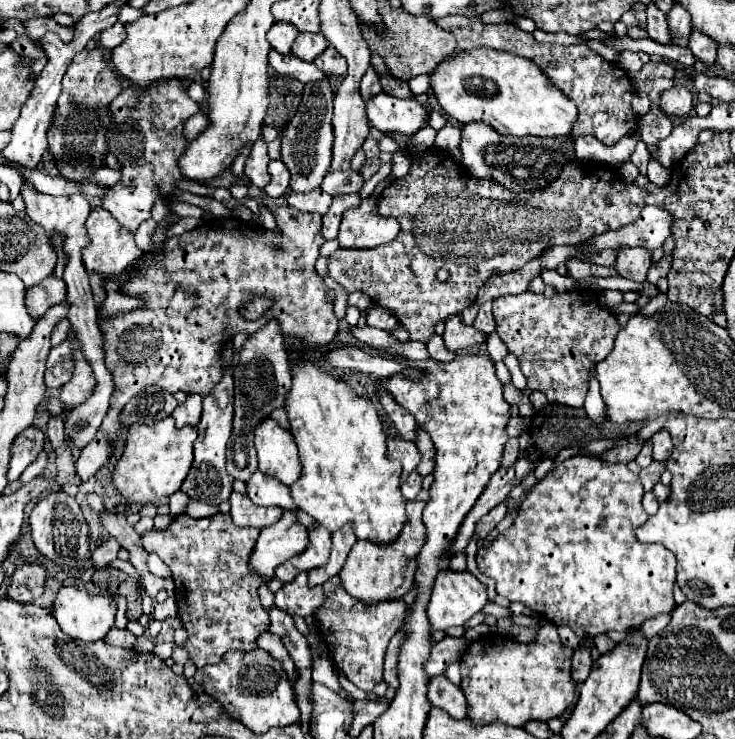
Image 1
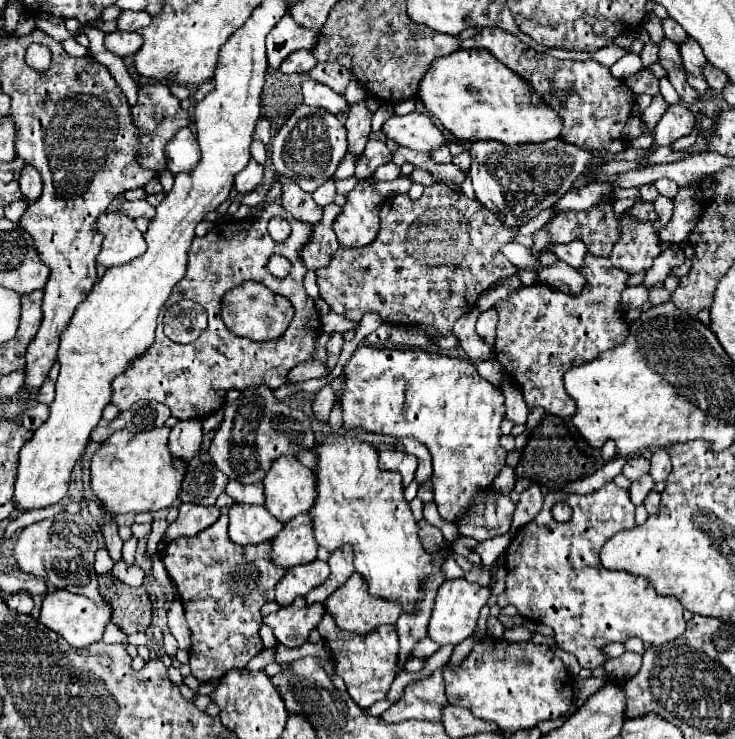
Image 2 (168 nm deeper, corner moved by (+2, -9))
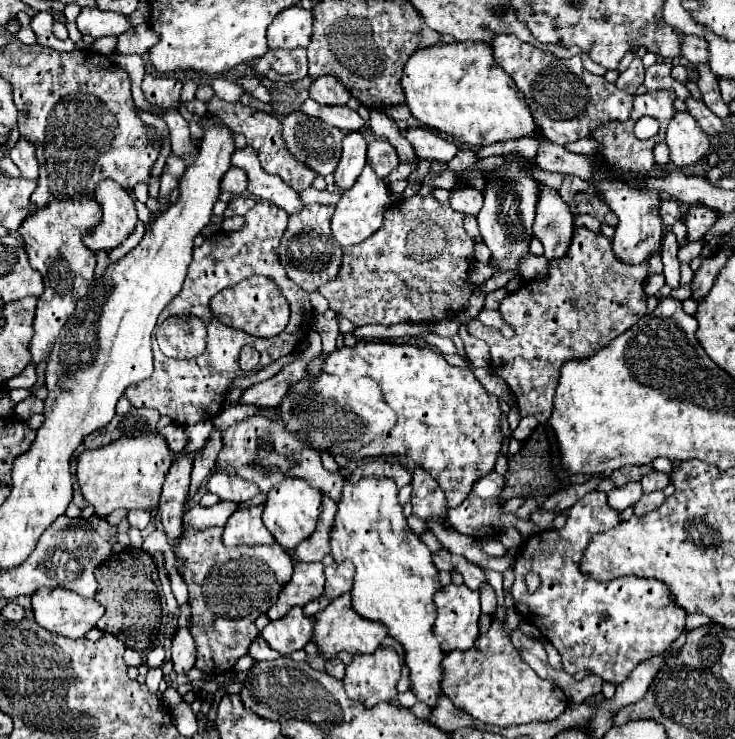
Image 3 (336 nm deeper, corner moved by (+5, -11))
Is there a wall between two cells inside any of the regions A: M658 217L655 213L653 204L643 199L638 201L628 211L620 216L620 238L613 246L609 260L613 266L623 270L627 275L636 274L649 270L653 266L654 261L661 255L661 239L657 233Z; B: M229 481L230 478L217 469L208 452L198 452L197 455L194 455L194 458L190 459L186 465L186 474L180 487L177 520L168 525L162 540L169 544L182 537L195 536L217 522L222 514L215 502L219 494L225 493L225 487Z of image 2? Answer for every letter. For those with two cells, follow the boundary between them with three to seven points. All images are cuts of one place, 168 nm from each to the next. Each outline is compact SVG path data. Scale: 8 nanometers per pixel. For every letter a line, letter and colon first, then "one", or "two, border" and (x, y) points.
A: two, border (627, 212), (639, 220), (653, 221), (656, 224)
B: two, border (179, 503), (197, 504), (214, 505)

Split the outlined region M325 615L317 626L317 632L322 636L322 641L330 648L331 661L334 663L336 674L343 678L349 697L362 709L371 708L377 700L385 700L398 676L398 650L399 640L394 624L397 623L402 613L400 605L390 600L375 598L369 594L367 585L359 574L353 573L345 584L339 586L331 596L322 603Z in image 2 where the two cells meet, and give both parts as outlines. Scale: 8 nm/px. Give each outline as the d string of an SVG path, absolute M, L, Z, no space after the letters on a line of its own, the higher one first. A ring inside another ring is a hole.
M353 573L351 578L339 586L322 604L326 613L332 616L337 628L360 636L373 632L378 626L394 625L402 613L397 602L371 596L363 578L356 573Z
M325 613L317 626L322 641L330 648L336 674L343 678L349 697L362 709L371 708L377 700L385 700L398 676L399 640L394 625L378 626L373 632L360 636L337 628L330 614Z

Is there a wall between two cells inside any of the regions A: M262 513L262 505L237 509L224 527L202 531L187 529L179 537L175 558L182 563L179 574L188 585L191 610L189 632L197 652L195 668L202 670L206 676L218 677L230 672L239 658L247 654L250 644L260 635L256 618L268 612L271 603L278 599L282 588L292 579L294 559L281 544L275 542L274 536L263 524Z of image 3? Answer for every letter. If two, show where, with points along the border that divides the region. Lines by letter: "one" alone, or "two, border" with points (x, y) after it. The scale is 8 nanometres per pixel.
A: two, border (223, 527), (221, 540), (227, 546), (241, 544), (259, 545), (274, 541)

